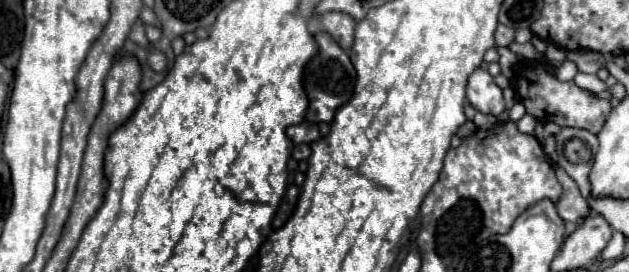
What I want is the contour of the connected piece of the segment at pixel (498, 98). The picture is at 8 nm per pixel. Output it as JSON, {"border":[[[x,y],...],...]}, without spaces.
{"border":[[[477,68],[469,76],[467,102],[475,110],[479,110],[483,114],[491,114],[491,116],[499,116],[505,110],[505,100],[503,100],[501,88],[493,82],[491,74],[481,68]]]}

